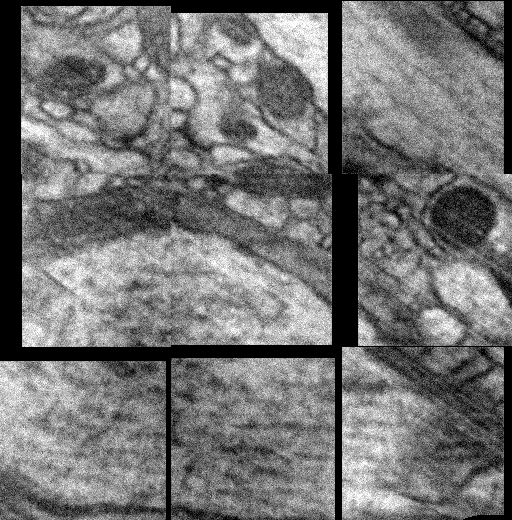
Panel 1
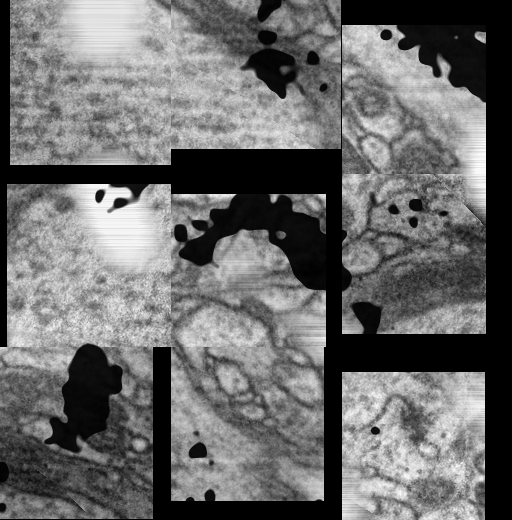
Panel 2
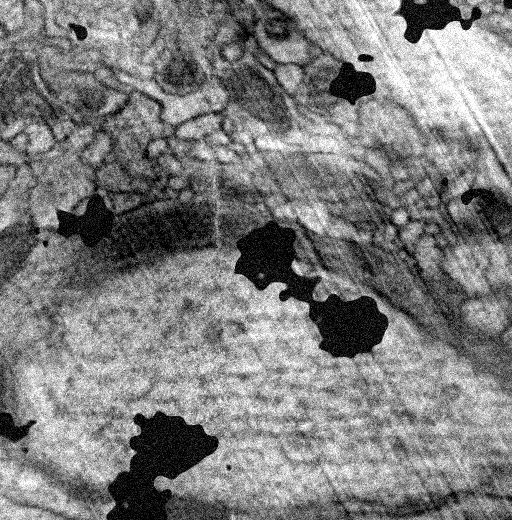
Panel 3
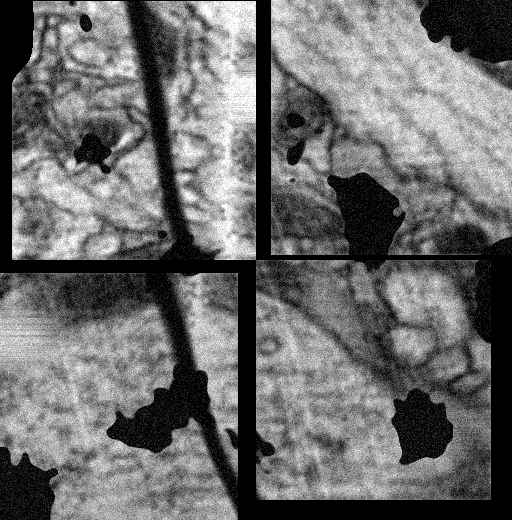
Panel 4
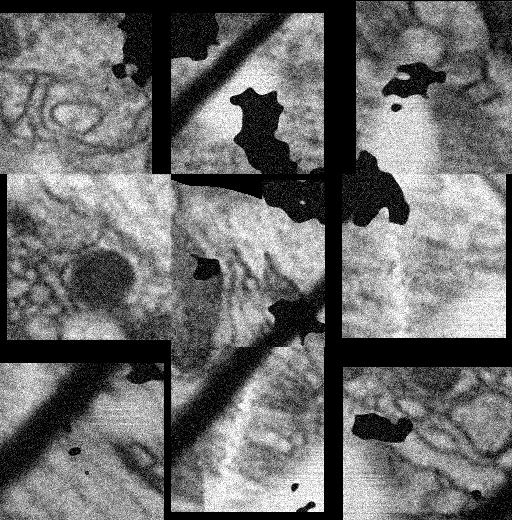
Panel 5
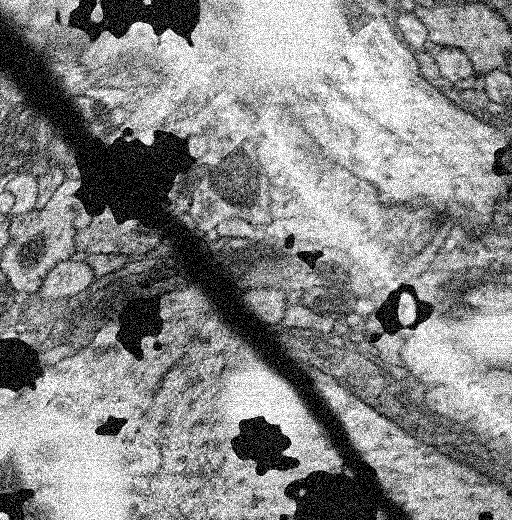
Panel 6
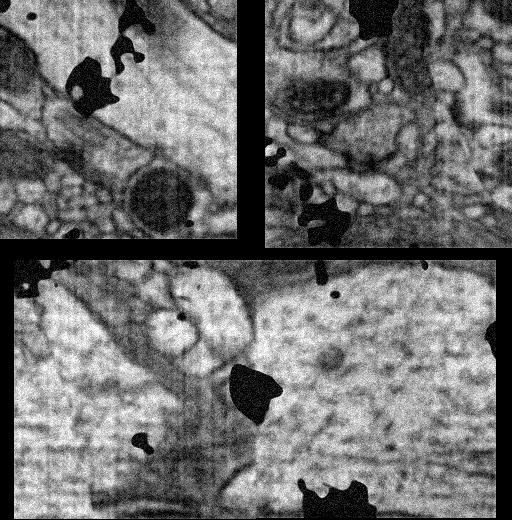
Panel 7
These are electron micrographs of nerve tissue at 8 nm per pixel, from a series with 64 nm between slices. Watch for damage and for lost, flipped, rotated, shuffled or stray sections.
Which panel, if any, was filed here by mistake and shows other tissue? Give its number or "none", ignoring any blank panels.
none

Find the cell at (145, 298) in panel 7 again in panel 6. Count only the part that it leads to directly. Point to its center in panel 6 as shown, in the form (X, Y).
(389, 345)

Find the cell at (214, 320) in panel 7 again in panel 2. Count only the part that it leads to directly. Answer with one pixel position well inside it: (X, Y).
(216, 337)

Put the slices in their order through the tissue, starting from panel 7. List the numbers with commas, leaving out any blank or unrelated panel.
7, 1, 5, 4, 3, 6, 2

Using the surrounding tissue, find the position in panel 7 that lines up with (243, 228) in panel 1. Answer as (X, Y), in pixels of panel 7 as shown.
(509, 222)

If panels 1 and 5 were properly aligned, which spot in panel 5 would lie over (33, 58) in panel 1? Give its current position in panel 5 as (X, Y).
(30, 171)

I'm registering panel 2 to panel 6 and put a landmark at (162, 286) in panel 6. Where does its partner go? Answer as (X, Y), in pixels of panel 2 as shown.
(420, 299)

